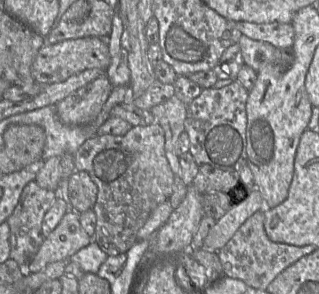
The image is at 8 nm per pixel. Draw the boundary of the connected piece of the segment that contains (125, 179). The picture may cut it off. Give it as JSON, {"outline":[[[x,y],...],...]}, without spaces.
{"outline":[[[154,122],[149,125],[132,126],[124,135],[96,134],[86,140],[74,154],[75,170],[86,171],[97,186],[97,198],[92,210],[96,215],[93,241],[108,256],[127,252],[137,241],[137,232],[150,213],[168,200],[173,191],[174,175],[165,154],[165,137],[162,126]]]}

